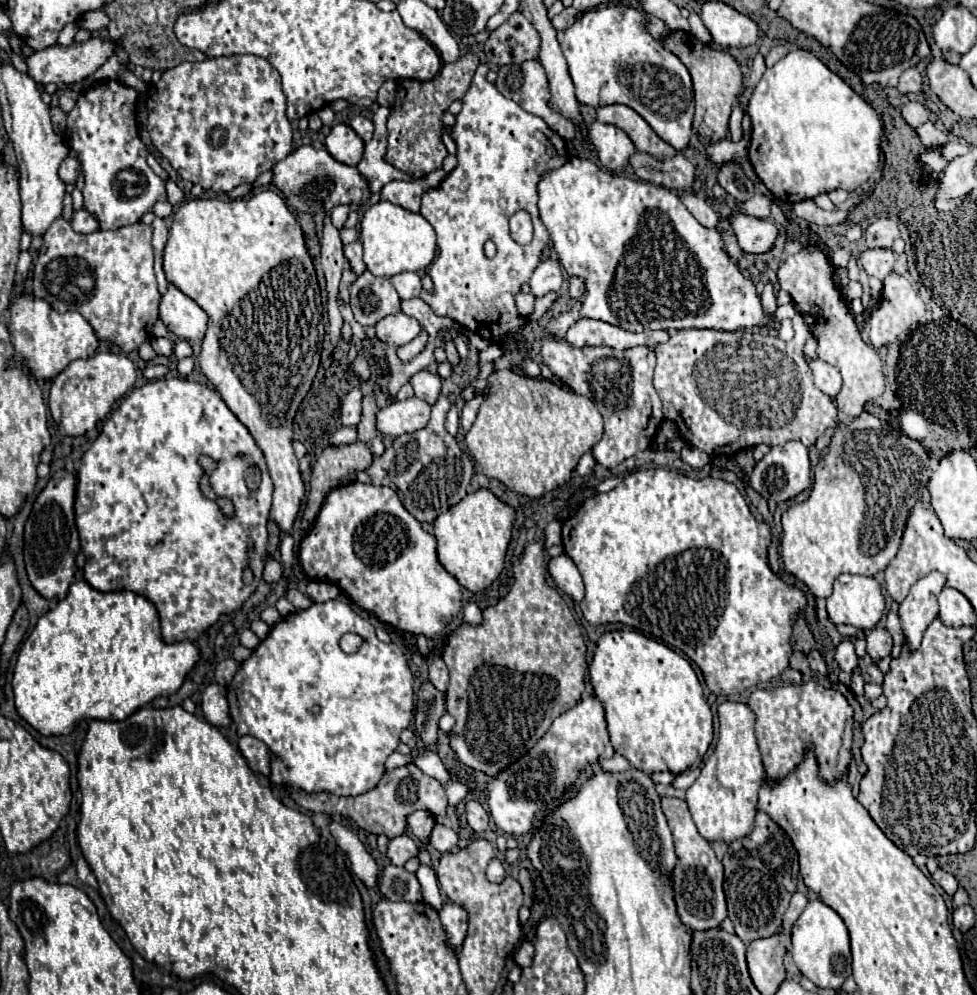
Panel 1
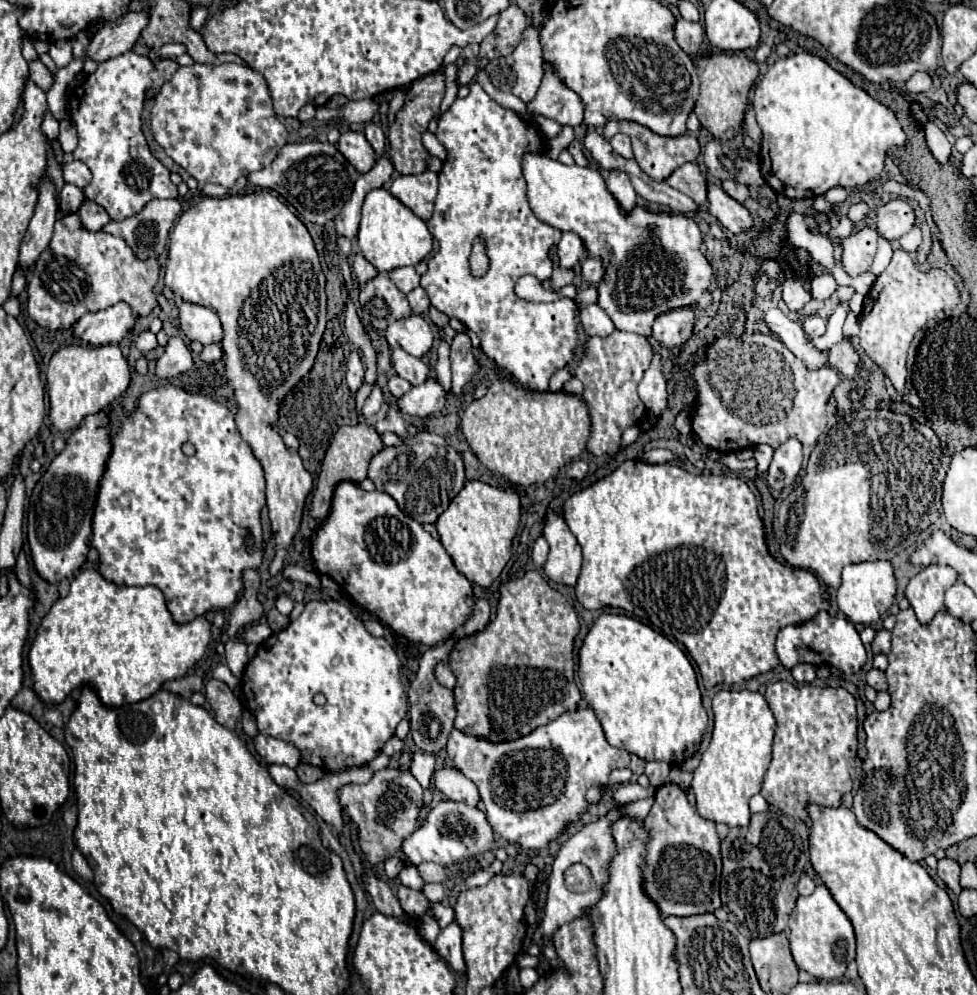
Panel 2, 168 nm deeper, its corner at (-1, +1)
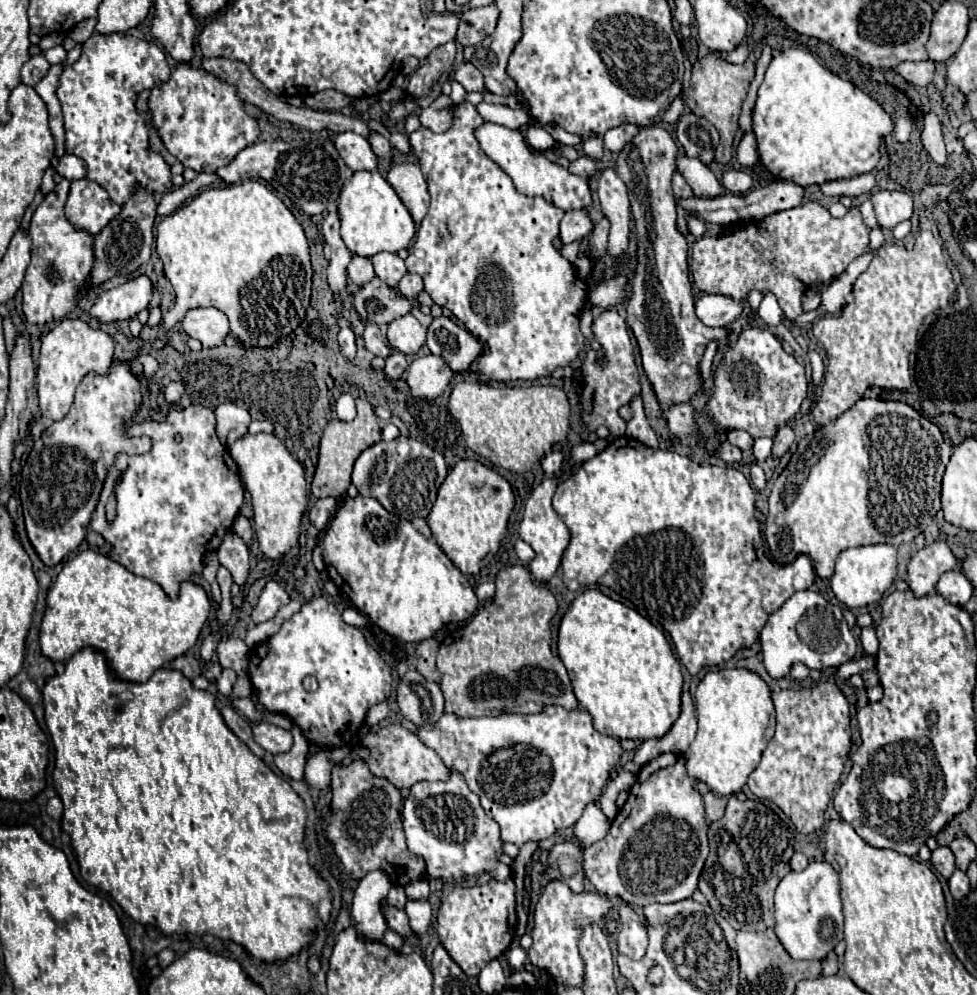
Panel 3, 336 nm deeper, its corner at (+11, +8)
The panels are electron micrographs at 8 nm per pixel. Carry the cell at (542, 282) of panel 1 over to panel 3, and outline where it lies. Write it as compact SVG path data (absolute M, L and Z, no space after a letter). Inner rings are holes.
M587 210L565 212L565 216L559 224L559 238L561 238L563 244L571 244L575 240L581 240L581 238L589 236L593 227Z

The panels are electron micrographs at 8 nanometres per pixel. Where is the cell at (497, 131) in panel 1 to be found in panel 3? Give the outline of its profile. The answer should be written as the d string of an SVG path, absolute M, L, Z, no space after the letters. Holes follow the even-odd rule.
M463 100L461 104L455 104L451 114L453 124L441 134L435 134L429 128L419 128L409 134L409 142L429 186L431 208L417 230L415 244L409 248L405 260L407 270L417 272L433 302L451 310L455 318L483 342L483 352L477 358L483 380L509 382L545 378L555 368L569 366L583 350L579 314L589 288L581 278L577 286L573 266L553 248L563 210L543 198L519 194L501 166L481 152L473 132L485 124L485 120L471 102Z

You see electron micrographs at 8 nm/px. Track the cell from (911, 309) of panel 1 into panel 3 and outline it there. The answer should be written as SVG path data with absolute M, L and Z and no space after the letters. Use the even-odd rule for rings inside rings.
M929 230L921 232L917 252L909 252L899 244L883 244L869 268L853 284L855 300L843 308L841 316L823 316L813 324L813 334L825 346L829 358L823 392L813 408L815 422L825 426L835 420L851 408L869 386L907 390L911 386L907 356L915 342L917 328L927 314L949 304L953 294L953 274L945 264L941 244Z

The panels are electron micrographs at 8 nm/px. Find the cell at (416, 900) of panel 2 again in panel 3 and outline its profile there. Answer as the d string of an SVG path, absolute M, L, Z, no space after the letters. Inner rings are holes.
M391 886L389 894L387 894L387 902L391 906L395 906L395 908L403 908L405 906L405 900L407 900L407 896L405 896L403 888L401 886Z

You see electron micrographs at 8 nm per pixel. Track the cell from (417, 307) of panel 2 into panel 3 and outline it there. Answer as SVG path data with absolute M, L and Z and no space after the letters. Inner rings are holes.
M405 274L403 278L401 278L401 282L399 282L399 292L405 296L405 298L409 298L409 300L413 300L413 298L417 298L417 294L423 290L423 280L421 280L421 276L417 276L417 274Z

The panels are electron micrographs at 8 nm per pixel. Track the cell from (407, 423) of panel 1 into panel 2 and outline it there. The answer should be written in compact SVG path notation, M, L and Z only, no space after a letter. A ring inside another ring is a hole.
M427 379L423 385L411 387L405 397L399 399L399 409L409 415L429 417L439 413L447 403L447 393L437 379Z

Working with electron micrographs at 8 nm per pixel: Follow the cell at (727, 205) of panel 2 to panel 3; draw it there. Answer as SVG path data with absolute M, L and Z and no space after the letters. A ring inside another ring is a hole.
M677 158L677 170L683 174L683 178L693 188L693 194L697 198L713 198L723 194L723 186L719 184L719 180L697 158Z

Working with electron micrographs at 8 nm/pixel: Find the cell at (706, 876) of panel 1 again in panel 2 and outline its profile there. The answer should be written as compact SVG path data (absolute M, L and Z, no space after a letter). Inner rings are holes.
M661 785L655 791L655 803L643 821L649 835L645 861L641 865L643 891L659 907L661 915L701 915L721 907L719 879L721 853L715 823L703 819L687 801L687 793L679 785Z

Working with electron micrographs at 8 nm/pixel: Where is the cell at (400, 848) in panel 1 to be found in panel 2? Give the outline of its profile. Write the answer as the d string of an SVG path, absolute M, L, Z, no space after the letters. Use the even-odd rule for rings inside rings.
M445 799L439 801L433 809L429 809L427 819L403 843L403 851L413 865L419 865L423 861L433 861L443 867L451 867L461 861L473 859L485 851L491 851L493 847L495 847L495 839L487 815L479 807L471 807L459 801L445 801Z

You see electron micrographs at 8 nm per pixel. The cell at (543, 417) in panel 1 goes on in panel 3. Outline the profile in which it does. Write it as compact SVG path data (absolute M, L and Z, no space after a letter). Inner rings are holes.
M457 382L449 398L449 412L459 422L465 444L479 456L491 460L495 466L523 474L531 470L551 448L567 438L569 432L569 400L557 386L515 386L495 388L479 382Z

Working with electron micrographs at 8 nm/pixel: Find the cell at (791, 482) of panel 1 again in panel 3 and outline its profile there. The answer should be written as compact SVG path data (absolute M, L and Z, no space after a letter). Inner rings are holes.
M781 426L781 428L779 428L779 432L777 432L777 436L773 438L771 458L781 458L781 456L789 450L789 446L793 444L793 440L795 440L793 430L791 430L789 426Z

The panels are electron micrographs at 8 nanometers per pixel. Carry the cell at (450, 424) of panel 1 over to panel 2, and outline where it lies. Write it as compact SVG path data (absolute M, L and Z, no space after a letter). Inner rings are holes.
M457 333L453 337L449 361L451 361L451 371L453 371L451 393L461 393L463 387L469 381L473 381L477 371L479 371L479 363L477 363L477 359L473 355L471 339L469 339L467 333Z

